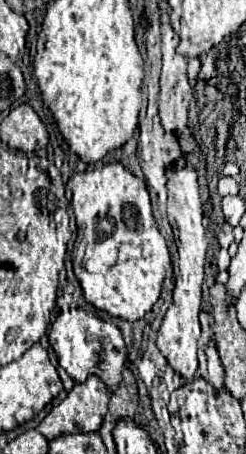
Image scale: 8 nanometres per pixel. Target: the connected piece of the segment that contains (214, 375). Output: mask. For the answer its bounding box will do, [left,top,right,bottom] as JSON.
[206,341,224,389]

